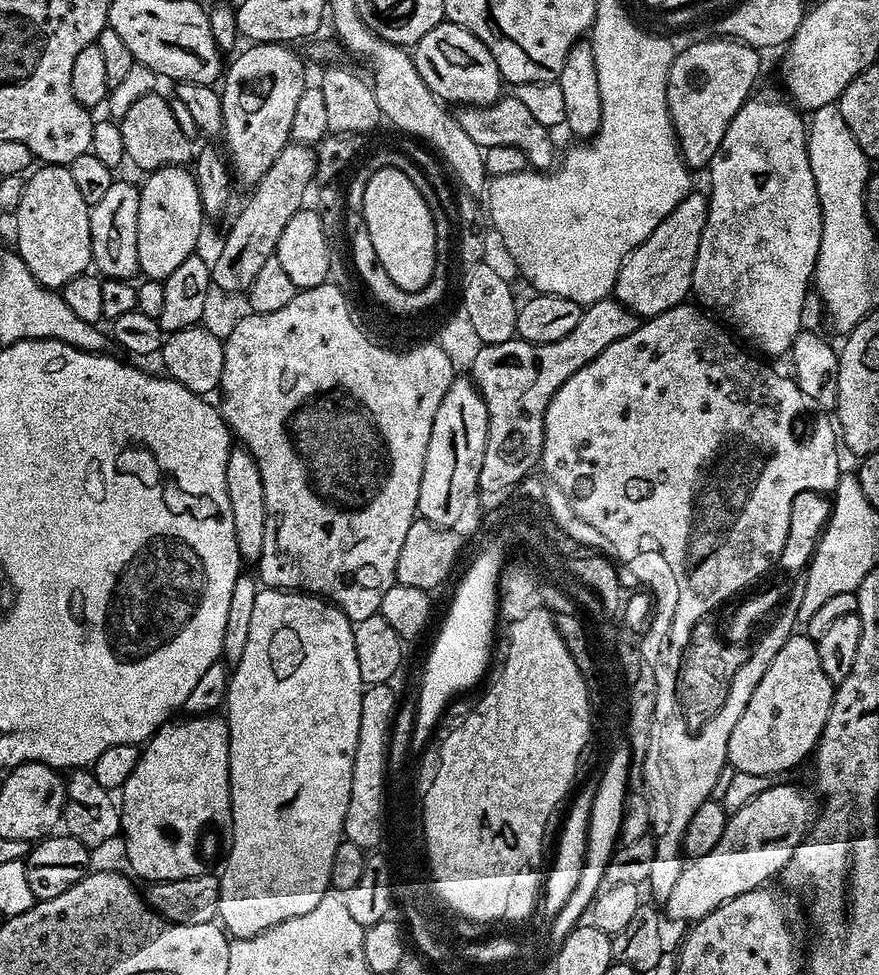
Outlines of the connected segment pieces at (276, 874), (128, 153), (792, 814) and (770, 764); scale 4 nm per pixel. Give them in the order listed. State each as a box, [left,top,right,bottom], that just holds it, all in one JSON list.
[[219,588,366,939],[118,91,194,174],[666,784,814,922],[728,634,834,776]]

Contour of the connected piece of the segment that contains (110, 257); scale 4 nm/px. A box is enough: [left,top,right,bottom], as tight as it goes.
[91,179,140,280]

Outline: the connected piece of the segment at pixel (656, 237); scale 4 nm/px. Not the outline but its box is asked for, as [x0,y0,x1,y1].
[614,191,708,318]

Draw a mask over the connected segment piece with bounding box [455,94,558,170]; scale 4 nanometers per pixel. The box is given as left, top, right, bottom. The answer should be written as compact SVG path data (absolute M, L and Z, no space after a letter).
M514 94L501 95L493 104L464 106L455 113L456 121L470 134L470 139L478 142L480 148L494 146L514 146L514 150L522 150L529 165L536 170L548 170L557 163L556 144L552 141L553 133L542 122L537 122L522 102Z

